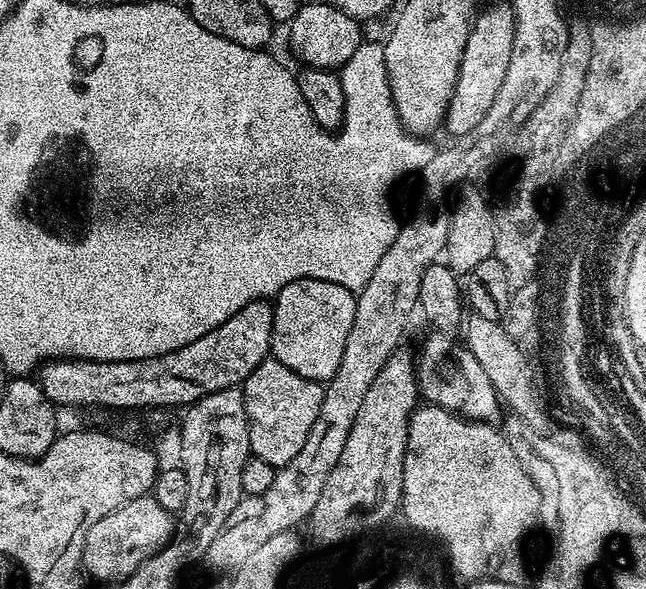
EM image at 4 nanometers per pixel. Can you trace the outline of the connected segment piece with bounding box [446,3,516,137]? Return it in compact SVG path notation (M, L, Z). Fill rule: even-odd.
M504 3L496 4L493 8L486 8L475 17L474 27L468 33L468 41L464 47L463 67L465 69L480 68L480 76L472 80L468 70L461 71L459 82L456 83L456 93L452 96L452 107L448 109L446 117L446 128L449 128L456 136L467 137L474 133L482 122L483 116L490 110L496 89L503 82L504 72L507 70L508 59L511 56L511 47L514 46L515 14L511 7Z

